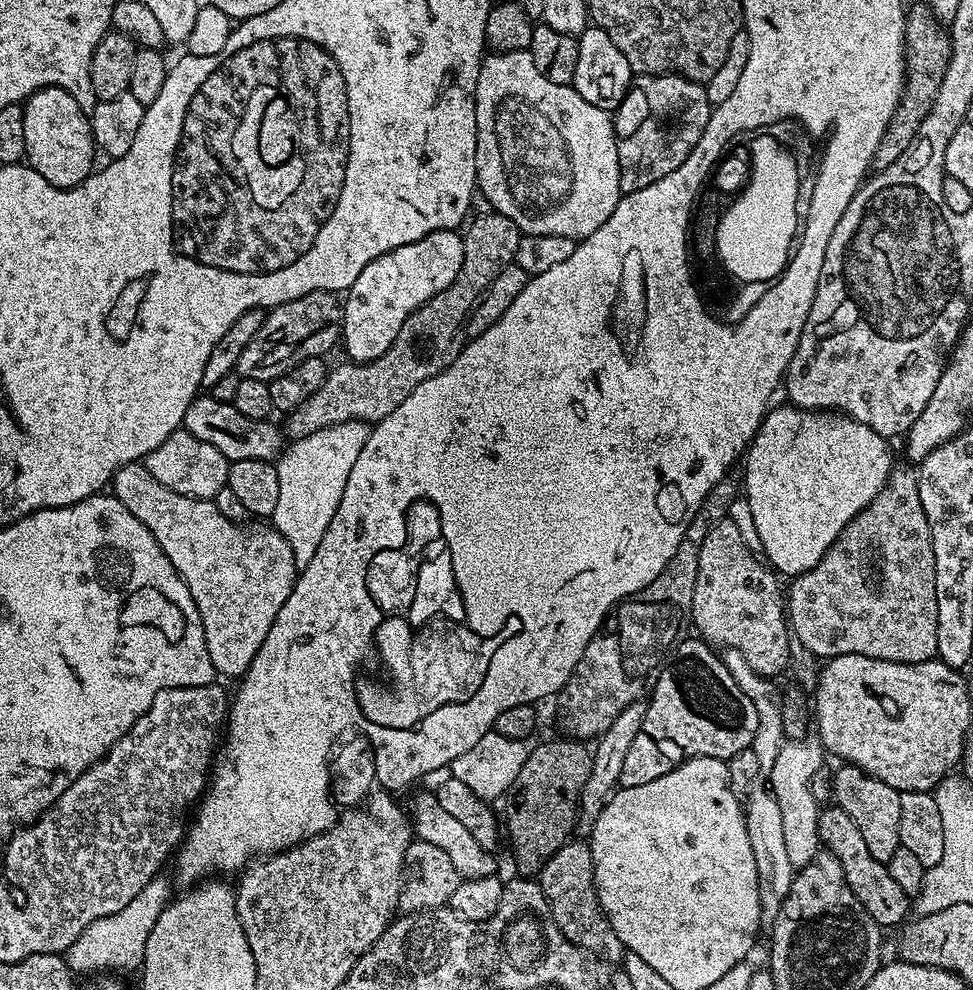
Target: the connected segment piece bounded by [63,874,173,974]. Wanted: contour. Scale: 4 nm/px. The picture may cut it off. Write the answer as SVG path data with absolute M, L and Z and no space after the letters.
M164 874L155 876L141 892L130 898L130 902L126 902L126 906L122 906L122 910L98 918L83 930L77 941L63 953L64 961L72 967L73 973L100 972L103 968L139 969L143 965L146 938L150 938L150 930L154 930L158 914L162 914L162 910L169 904L173 895L172 884L166 876Z

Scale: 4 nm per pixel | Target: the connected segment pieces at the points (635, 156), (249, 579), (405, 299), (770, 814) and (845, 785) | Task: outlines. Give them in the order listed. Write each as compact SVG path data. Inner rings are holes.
M675 74L637 75L614 113L621 193L642 190L642 186L650 186L650 182L674 174L674 170L686 162L690 150L698 146L698 138L702 138L702 130L706 130L712 110L703 84Z
M140 462L119 468L110 481L110 492L154 534L166 558L186 582L202 618L206 650L217 677L243 676L254 662L258 646L266 642L282 602L290 598L296 585L298 569L286 538L271 526L243 528L243 523L226 518L215 500L190 498L162 486Z
M438 230L426 234L426 238L418 238L418 242L390 248L386 254L374 258L374 262L354 278L342 300L340 340L348 355L345 357L353 364L368 364L374 358L382 358L394 338L398 338L402 322L406 322L418 306L454 282L462 267L463 253L464 238L459 231Z
M753 786L747 789L742 807L746 834L750 838L750 850L754 850L754 866L758 870L758 898L760 899L761 925L771 926L776 920L778 910L786 894L790 894L794 869L790 858L786 855L786 845L782 835L782 813L778 810L778 802L772 789L767 786Z
M841 763L839 767L832 776L835 807L850 814L850 822L858 826L858 831L870 849L870 855L878 858L878 862L887 864L890 858L894 858L894 850L901 848L898 834L898 817L902 814L901 792L894 790L894 786L886 786L886 782L866 774L861 768L855 768L853 764Z

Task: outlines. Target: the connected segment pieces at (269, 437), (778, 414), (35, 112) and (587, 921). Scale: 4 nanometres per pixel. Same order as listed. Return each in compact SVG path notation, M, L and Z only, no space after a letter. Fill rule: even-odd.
M197 394L186 406L183 431L194 434L194 438L202 438L202 442L210 442L214 450L218 450L228 461L242 458L258 458L275 461L282 451L282 432L272 425L271 419L255 420L246 418L233 404L218 402L211 394Z
M773 407L748 445L742 457L742 492L748 498L751 513L754 514L763 559L781 577L795 578L818 566L838 534L842 534L844 527L880 493L888 481L888 475L892 473L894 461L888 449L889 441L870 430L870 426L862 426L857 420L843 414L787 407Z
M43 88L23 101L22 107L26 126L24 155L30 167L38 170L38 174L42 174L42 178L46 178L46 182L66 189L78 186L85 178L92 175L94 171L92 163L95 162L96 156L98 157L98 149L92 137L92 121L89 113L84 112L78 106L78 102L69 92L61 88Z
M580 838L569 839L568 843L547 860L538 877L539 886L554 914L554 922L558 922L558 930L566 934L571 944L586 950L591 956L597 956L600 960L619 965L623 961L626 949L618 934L614 934L596 893L591 843L584 841L583 844L576 839Z

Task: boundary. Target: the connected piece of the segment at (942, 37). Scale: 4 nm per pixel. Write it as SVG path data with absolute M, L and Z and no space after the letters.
M920 2L907 9L904 17L904 55L906 57L906 83L904 95L900 97L900 105L890 118L890 126L886 126L886 134L882 134L882 142L878 142L878 150L872 155L872 168L879 170L890 166L910 146L910 142L918 134L918 126L926 114L930 114L930 106L934 106L934 98L938 94L938 86L942 86L942 74L946 74L946 66L952 53L952 37L945 25L936 20L926 2Z

